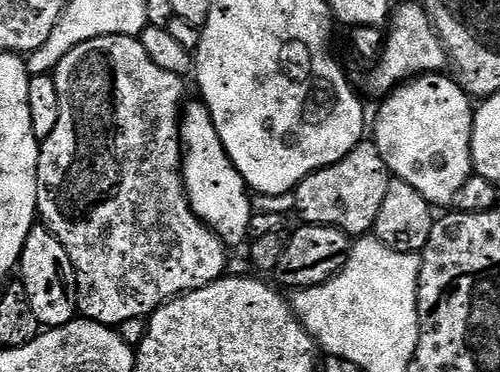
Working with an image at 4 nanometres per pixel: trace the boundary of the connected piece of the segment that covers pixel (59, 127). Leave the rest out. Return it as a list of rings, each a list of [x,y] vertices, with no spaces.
[[[109,35],[96,37],[76,45],[61,61],[52,73],[56,93],[60,97],[60,118],[56,120],[56,129],[48,138],[41,140],[38,153],[38,215],[41,222],[64,245],[68,257],[74,266],[74,276],[78,278],[78,315],[90,319],[93,323],[103,323],[105,327],[117,328],[124,323],[134,323],[138,318],[149,317],[164,303],[215,283],[228,271],[228,248],[201,219],[194,216],[186,196],[186,186],[182,184],[182,145],[178,138],[180,112],[187,98],[183,76],[168,73],[160,69],[148,53],[144,53],[141,38],[133,35]]]

